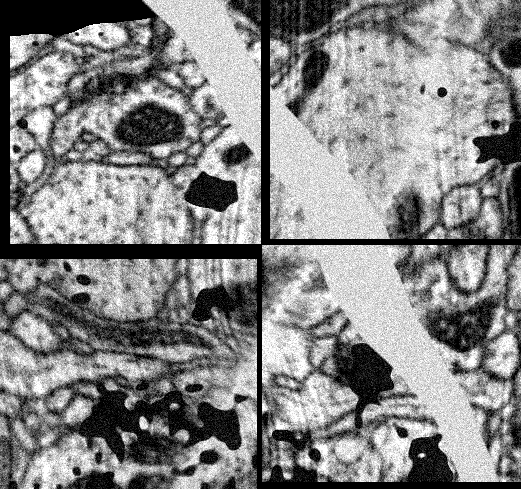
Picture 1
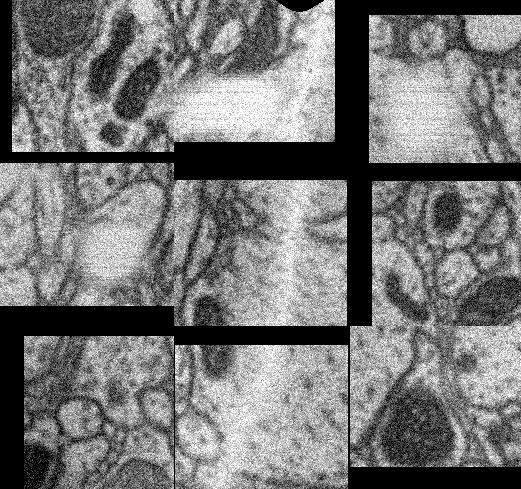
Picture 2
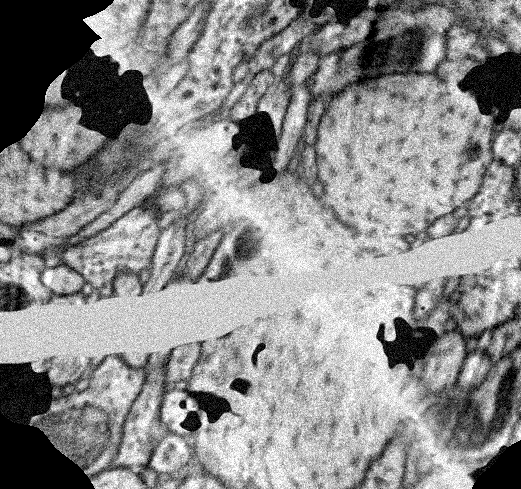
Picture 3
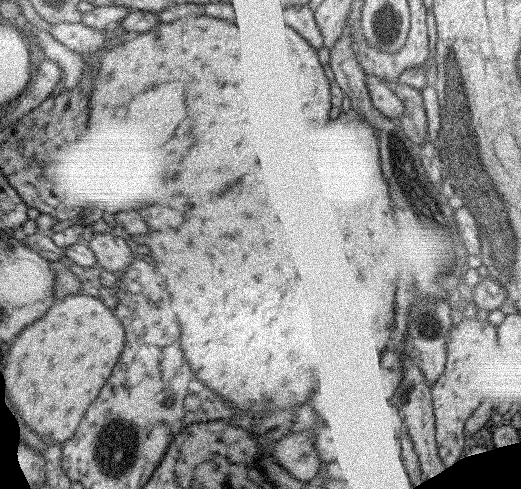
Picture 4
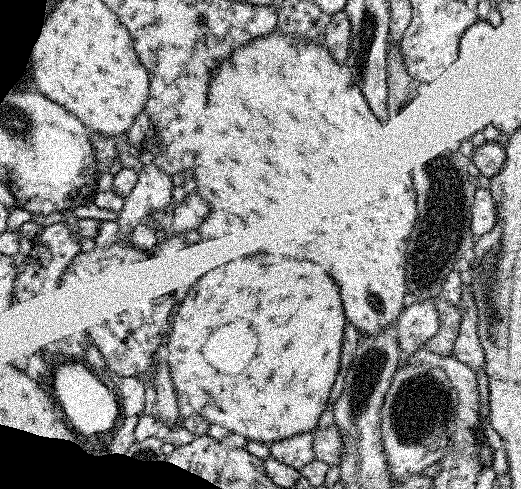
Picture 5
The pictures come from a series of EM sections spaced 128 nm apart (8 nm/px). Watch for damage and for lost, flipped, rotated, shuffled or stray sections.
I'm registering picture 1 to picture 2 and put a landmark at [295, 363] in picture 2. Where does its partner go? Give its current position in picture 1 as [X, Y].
[384, 160]

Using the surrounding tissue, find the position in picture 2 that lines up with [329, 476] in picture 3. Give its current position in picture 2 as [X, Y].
[370, 364]

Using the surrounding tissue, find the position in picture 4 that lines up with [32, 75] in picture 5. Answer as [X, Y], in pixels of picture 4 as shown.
[17, 348]

